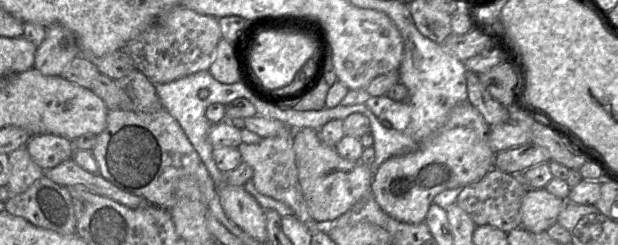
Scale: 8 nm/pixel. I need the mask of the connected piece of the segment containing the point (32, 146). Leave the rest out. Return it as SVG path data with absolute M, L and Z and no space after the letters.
M52 134L32 136L25 146L32 160L45 171L71 159L76 150L71 140Z

